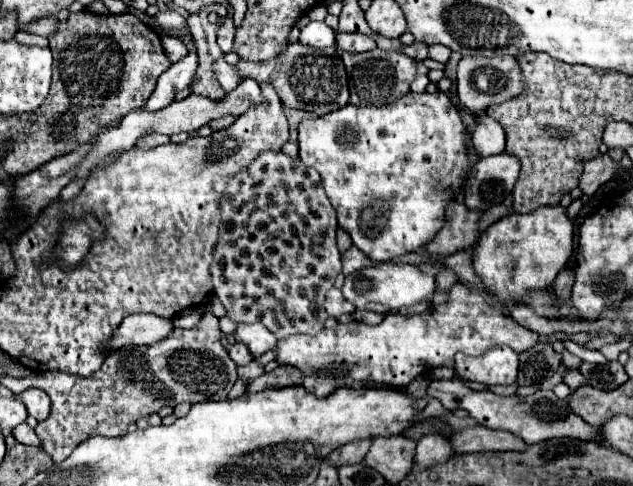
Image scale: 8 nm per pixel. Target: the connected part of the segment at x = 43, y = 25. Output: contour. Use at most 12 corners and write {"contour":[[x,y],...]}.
{"contour":[[43,18],[31,24],[29,32],[51,36],[59,26],[57,18]]}

